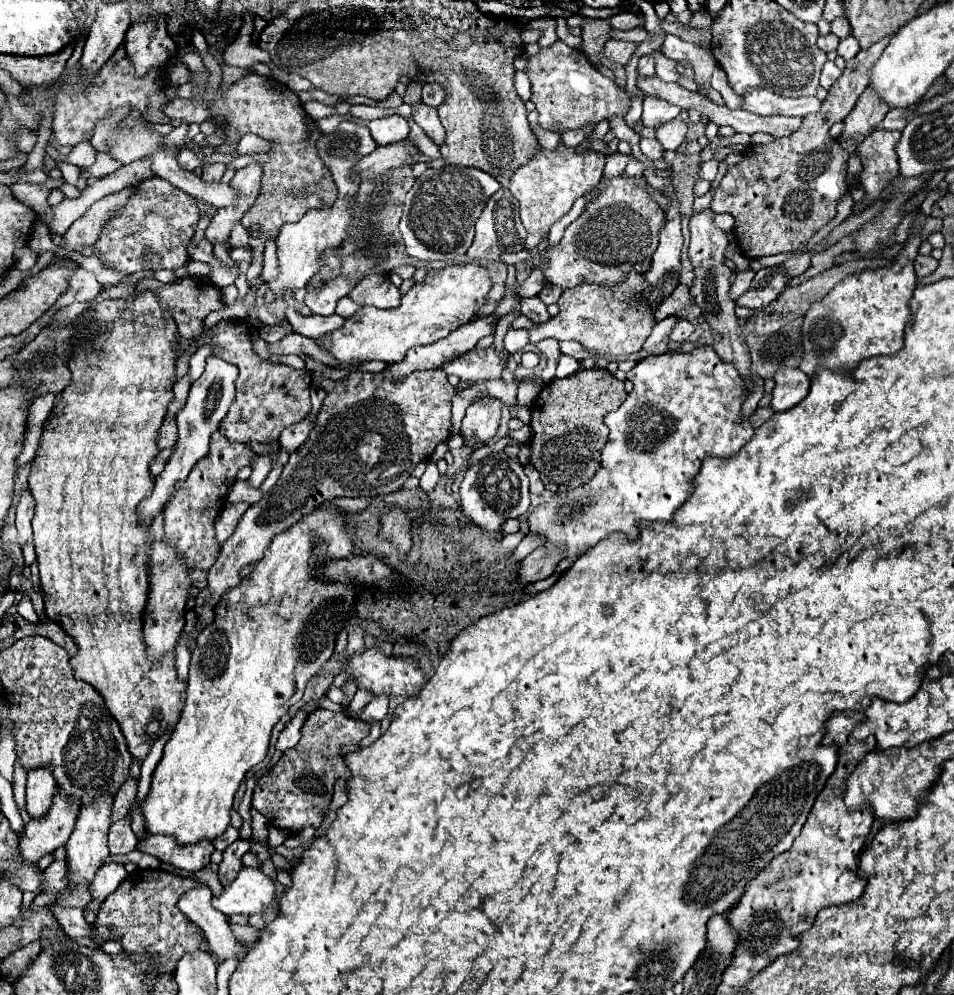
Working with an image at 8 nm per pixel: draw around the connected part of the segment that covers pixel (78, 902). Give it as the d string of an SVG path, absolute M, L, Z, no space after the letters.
M101 796L101 800L93 800L93 804L87 804L85 808L81 808L77 824L73 828L73 834L69 838L69 842L65 844L67 848L67 864L69 864L69 876L71 876L71 894L57 898L57 904L63 906L75 906L75 908L85 908L91 900L89 894L89 884L97 872L99 866L103 866L105 858L109 856L109 848L107 848L107 832L111 826L111 806L113 806L113 796Z

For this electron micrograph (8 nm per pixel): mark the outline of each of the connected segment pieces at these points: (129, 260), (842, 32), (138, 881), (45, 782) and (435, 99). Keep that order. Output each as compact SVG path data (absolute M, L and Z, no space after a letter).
M157 176L143 180L131 194L127 204L105 224L99 240L95 242L97 258L105 268L113 268L123 274L139 270L177 270L187 258L185 240L193 238L199 222L199 208L195 200Z
M837 18L835 22L831 22L831 32L833 32L839 40L847 38L847 36L851 34L851 24L849 24L849 20L847 20L847 18Z
M161 868L135 870L101 904L95 928L107 940L111 940L109 928L117 928L119 932L123 932L123 938L119 940L123 944L123 950L139 954L145 948L151 948L153 960L157 960L155 962L157 970L159 972L173 972L179 958L185 952L197 950L197 946L201 942L201 934L189 924L189 918L177 908L179 896L183 892L187 892L189 888L191 888L189 878L181 878L181 876L165 872Z
M33 768L33 772L27 774L27 810L33 818L39 818L49 810L55 790L57 784L49 768Z
M439 84L423 86L423 104L439 106L443 100L445 100L445 90Z

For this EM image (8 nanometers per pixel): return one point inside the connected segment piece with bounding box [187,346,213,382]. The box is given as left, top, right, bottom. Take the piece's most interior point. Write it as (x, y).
(197, 363)

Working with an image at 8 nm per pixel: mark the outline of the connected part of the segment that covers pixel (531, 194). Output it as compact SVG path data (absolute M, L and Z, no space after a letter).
M559 144L559 148L553 152L541 148L529 160L529 164L521 166L513 174L509 190L519 200L521 222L529 232L525 242L541 242L541 238L549 232L549 228L571 210L573 202L599 184L603 166L605 166L603 154L591 150L577 154L573 148L567 148L563 144Z

